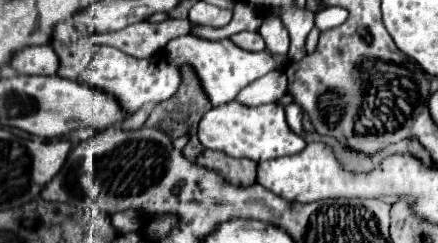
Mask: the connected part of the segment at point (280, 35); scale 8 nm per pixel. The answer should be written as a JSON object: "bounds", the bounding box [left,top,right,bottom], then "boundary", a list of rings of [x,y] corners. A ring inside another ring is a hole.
{"bounds":[258,18,290,54],"boundary":[[[266,18],[264,24],[258,30],[266,42],[268,50],[274,50],[274,54],[286,54],[290,46],[288,30],[282,26],[278,18]]]}

